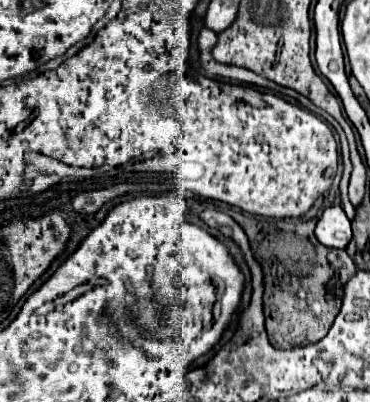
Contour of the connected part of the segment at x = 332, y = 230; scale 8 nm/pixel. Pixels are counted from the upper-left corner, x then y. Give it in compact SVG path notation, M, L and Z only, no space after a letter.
M340 205L328 207L318 225L316 225L316 237L322 245L334 247L334 249L344 249L350 239L352 239L352 229L350 229L350 219L346 217L344 209Z

